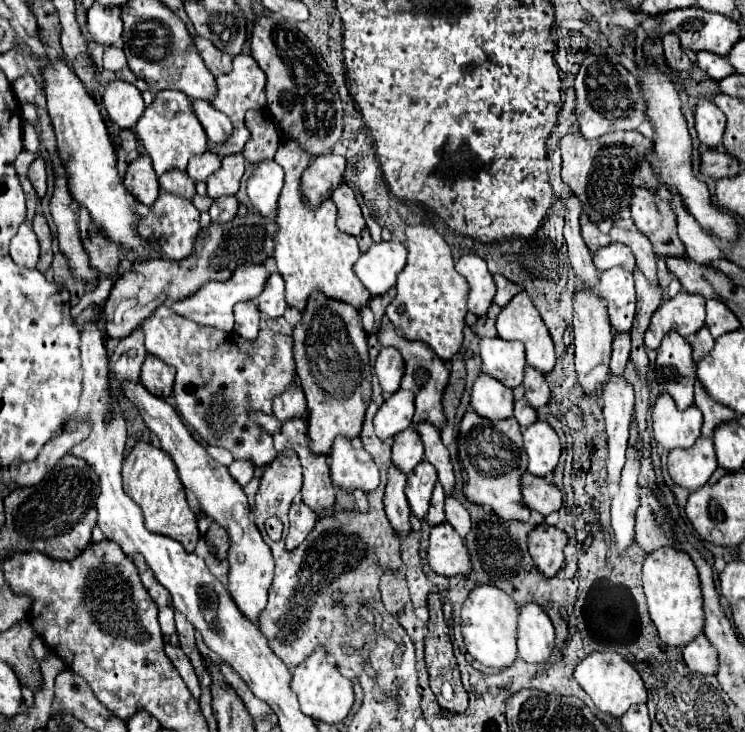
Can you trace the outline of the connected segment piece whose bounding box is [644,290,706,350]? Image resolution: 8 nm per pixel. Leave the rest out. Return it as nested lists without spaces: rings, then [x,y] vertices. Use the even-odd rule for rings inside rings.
[[[682,290],[674,298],[662,302],[662,306],[654,312],[644,334],[644,342],[648,348],[656,350],[670,330],[676,330],[686,338],[704,326],[704,318],[706,298],[702,294],[688,294]]]

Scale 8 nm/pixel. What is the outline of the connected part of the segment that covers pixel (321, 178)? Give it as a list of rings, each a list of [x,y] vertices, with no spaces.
[[[316,156],[302,174],[302,200],[306,200],[310,208],[318,208],[324,200],[332,196],[334,188],[340,186],[344,168],[346,160],[342,156]]]

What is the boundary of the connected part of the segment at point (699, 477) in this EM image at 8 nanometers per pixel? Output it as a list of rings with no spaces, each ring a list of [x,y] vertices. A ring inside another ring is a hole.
[[[700,436],[694,446],[674,448],[668,454],[668,472],[672,480],[686,490],[694,490],[700,488],[700,484],[706,484],[716,466],[712,438]]]

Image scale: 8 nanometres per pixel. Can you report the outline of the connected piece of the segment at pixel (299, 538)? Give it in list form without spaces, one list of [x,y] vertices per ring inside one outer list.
[[[294,502],[290,508],[290,530],[286,534],[286,550],[294,550],[298,544],[302,544],[316,522],[318,516],[312,508],[306,508],[306,504],[302,502]]]

